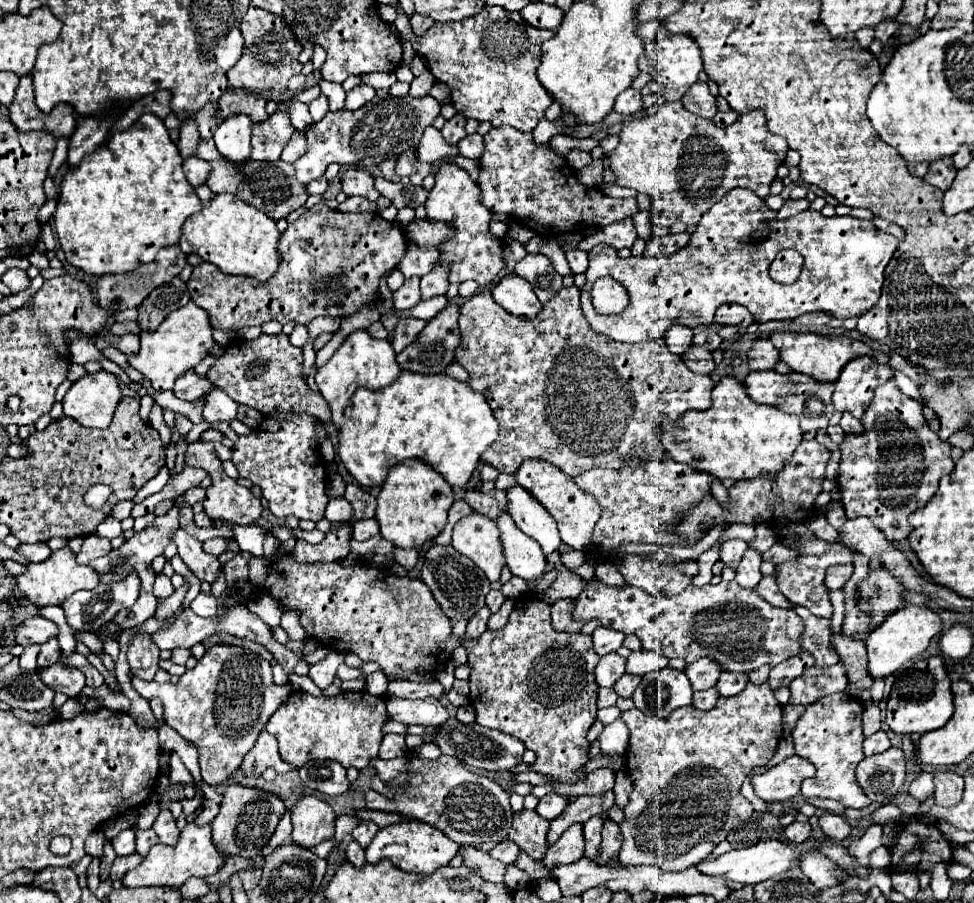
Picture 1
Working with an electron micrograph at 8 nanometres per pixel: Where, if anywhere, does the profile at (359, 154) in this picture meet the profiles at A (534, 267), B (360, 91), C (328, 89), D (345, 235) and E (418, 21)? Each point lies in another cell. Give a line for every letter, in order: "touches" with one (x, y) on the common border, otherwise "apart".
A: apart
B: touches (361, 106)
C: touches (336, 110)
D: apart
E: apart

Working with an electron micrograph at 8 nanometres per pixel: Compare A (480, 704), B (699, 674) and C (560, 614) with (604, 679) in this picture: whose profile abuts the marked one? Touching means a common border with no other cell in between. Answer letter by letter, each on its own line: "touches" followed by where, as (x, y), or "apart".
A: touches (594, 673)
B: apart
C: apart

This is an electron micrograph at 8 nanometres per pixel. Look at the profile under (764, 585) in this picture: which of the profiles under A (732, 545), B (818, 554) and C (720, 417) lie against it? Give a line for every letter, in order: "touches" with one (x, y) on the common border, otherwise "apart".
A: apart
B: touches (782, 592)
C: apart

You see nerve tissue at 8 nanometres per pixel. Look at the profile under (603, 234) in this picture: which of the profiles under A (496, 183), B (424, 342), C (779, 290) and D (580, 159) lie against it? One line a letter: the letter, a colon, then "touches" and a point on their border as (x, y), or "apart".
A: touches (613, 222)
B: apart
C: touches (604, 245)
D: apart

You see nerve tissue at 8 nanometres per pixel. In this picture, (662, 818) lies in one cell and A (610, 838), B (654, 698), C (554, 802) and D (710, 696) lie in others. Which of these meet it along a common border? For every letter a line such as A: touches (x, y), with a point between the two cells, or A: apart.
A: touches (621, 838)
B: touches (658, 715)
C: apart
D: touches (706, 709)

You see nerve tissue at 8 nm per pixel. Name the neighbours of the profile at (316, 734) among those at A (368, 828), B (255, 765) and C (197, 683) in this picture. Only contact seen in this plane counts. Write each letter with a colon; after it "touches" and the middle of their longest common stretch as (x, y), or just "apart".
A: apart
B: touches (278, 749)
C: touches (276, 709)

